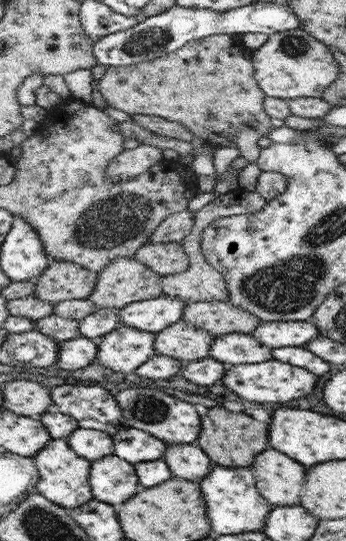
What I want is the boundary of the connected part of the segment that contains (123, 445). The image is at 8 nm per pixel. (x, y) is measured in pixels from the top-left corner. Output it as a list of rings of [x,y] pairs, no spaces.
[[[125,428],[112,436],[114,454],[123,460],[136,465],[138,462],[149,462],[163,458],[168,445],[143,429]]]

